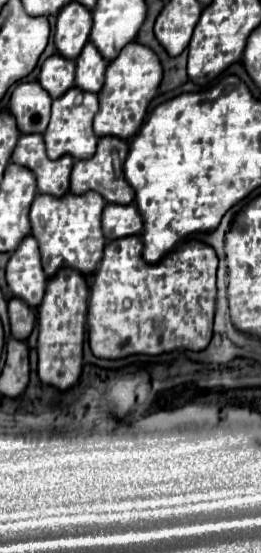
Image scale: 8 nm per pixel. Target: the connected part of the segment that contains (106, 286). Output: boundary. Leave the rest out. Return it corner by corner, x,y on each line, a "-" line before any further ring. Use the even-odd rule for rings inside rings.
127,236
124,238
117,238
113,242
109,242
105,246
105,254
103,254
103,260
99,264
99,270
95,272
95,282
93,282
93,288
91,288
91,300
88,303
88,312
87,312
87,333
89,339
89,346
91,346
91,352
97,356
97,358
125,358
125,356
131,356
131,354
161,354
161,350
175,350
175,338
181,342
183,348
187,350
205,350
209,340
211,340
211,334
213,334
213,314
215,314
215,294
217,294
217,288
215,288
215,272
218,268
218,257
215,256
215,250
199,240
189,240
189,242
183,242
179,244
171,254
167,254
161,262
157,264
147,264
143,259
141,254
143,249
143,243
140,240
139,236
-
125,298
131,300
131,306
125,310

